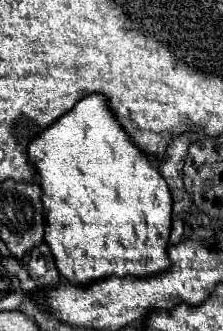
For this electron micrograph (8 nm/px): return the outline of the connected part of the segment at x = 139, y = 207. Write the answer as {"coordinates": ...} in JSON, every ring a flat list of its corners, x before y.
{"coordinates":[[92,94,76,102,62,118,48,126,30,146,28,156,42,182,46,210,44,240,50,246,58,272,74,286,86,286,108,276,148,278,170,266,168,240,172,226,172,196,164,178,150,160,132,146,132,140,116,124,104,96]]}

